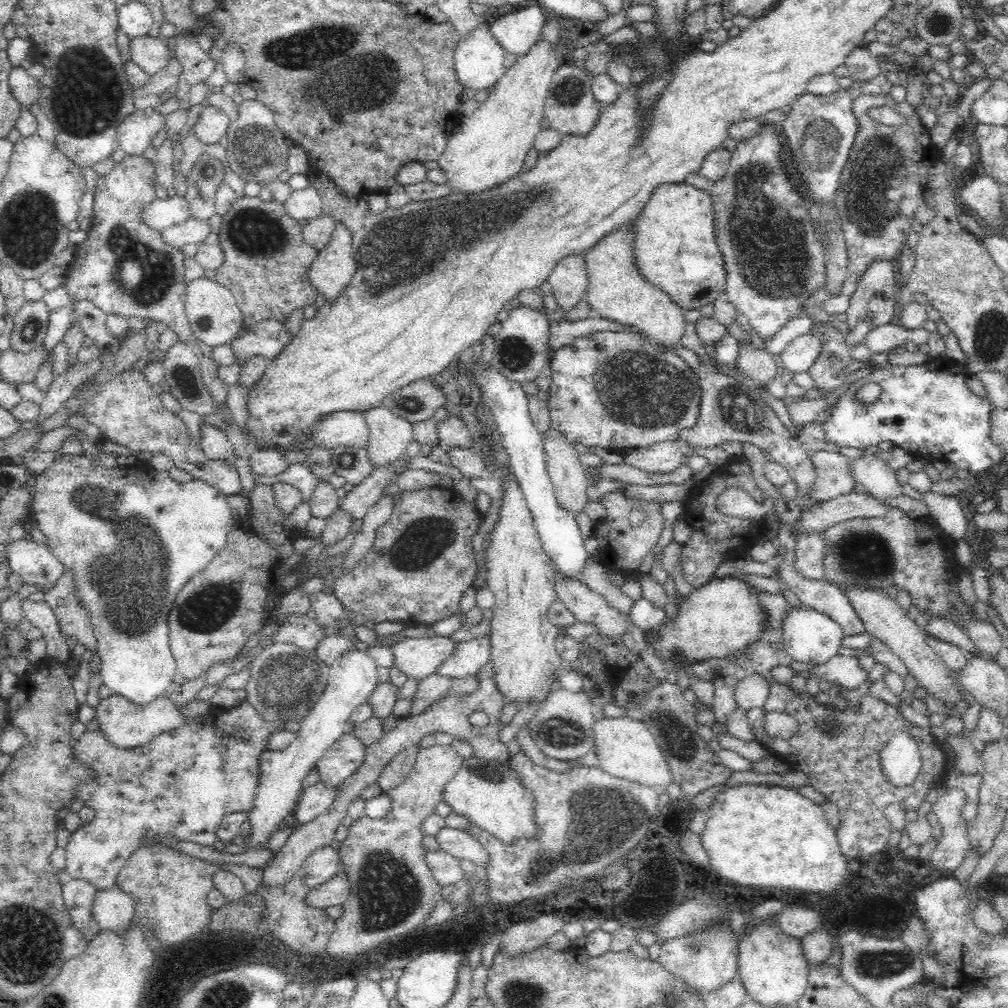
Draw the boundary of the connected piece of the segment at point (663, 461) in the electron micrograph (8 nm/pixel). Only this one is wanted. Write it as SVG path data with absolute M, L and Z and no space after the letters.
M680 439L660 440L646 448L626 448L621 452L623 462L644 472L670 472L682 465L692 446Z

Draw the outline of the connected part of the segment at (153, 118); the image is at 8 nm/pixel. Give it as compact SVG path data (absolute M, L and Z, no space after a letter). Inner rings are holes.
M156 108L130 113L116 126L117 142L128 156L141 156L151 146L153 136L164 126L164 115Z

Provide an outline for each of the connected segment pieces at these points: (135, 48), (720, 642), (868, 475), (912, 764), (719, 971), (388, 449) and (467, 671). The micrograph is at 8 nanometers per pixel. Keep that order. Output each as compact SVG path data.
M148 35L130 39L131 60L148 75L165 69L170 59L170 52L162 38L151 38Z
M738 576L712 578L682 601L672 624L665 622L652 630L645 636L646 641L662 656L676 654L680 664L683 660L694 663L734 655L754 644L766 630L767 614L757 592Z
M863 455L861 458L852 459L850 470L858 485L862 485L864 491L878 500L904 496L896 471L880 460L880 457Z
M902 730L881 748L880 767L884 775L894 786L908 786L921 771L922 755L909 730Z
M722 925L667 940L661 944L657 962L672 974L673 980L704 996L738 976L738 953L739 941L735 932L732 933L728 925Z
M382 405L362 413L368 426L365 449L372 466L383 467L404 459L404 453L413 441L412 423Z
M491 638L467 639L454 644L454 652L446 656L436 668L436 674L449 678L461 679L476 675L491 658Z

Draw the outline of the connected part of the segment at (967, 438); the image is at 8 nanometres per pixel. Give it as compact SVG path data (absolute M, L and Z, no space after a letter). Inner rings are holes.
M947 356L929 358L920 365L878 366L874 372L850 383L848 390L833 404L830 418L823 423L825 438L828 443L833 442L838 446L863 449L886 440L911 452L915 457L952 462L957 470L965 470L968 474L988 472L1007 457L989 435L991 401L987 397L982 398L970 392L966 386L968 374L964 363ZM870 383L880 385L880 396L872 404L865 404L857 400L855 394L859 388Z

